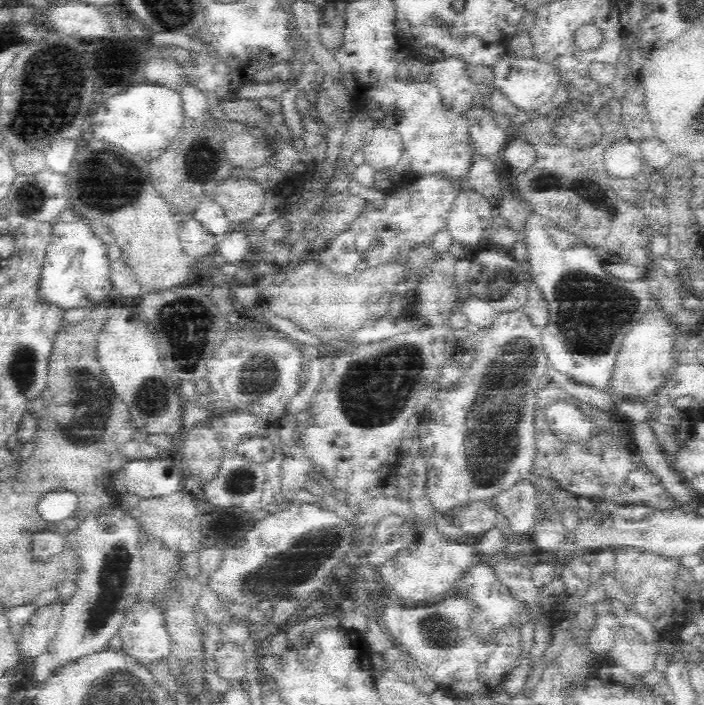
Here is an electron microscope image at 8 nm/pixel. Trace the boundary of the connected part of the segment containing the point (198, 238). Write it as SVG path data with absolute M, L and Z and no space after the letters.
M196 220L182 222L178 230L178 238L180 238L182 250L192 256L192 262L202 260L204 256L212 254L217 249L214 238Z

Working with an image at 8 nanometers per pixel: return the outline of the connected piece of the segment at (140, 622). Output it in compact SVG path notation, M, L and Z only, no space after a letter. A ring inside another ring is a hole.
M138 604L134 606L134 614L126 618L128 622L124 624L124 630L118 634L124 640L124 652L132 654L144 664L154 660L166 661L164 656L170 652L170 640L164 632L160 612L138 608Z

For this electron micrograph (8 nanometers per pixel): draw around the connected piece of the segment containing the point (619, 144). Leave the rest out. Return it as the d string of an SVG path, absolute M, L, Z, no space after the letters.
M623 136L606 149L603 165L610 178L632 178L642 172L643 157L639 143Z

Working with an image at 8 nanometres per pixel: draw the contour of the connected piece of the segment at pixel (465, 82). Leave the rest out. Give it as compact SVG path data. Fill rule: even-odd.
M460 55L432 60L431 81L438 85L443 102L454 113L469 112L478 101L477 83L468 74L468 64Z

